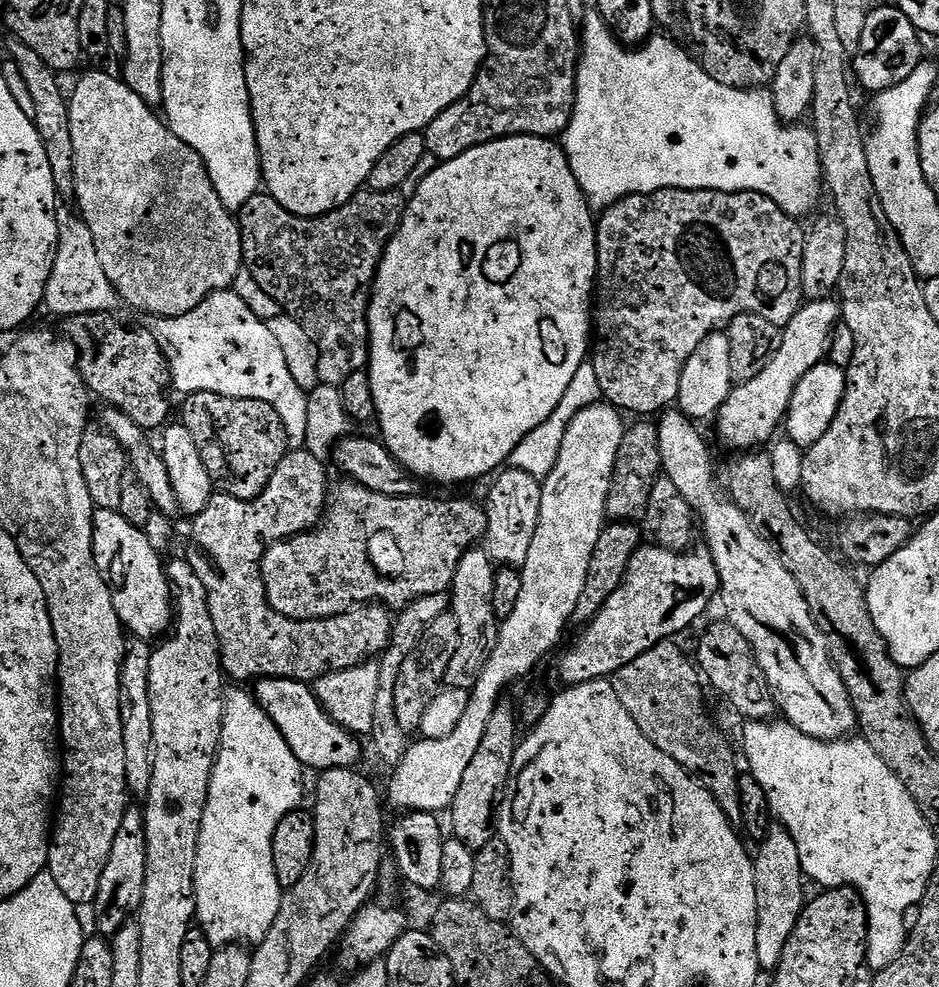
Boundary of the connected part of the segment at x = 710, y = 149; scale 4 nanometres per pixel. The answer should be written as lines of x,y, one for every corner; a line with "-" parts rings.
595,18
578,32
580,41
580,59
576,76
576,101
572,111
572,121
568,129
562,133
562,147
568,156
570,166
574,170
574,178
578,178
578,186
586,198
589,208
603,210
616,204
627,196
639,196
646,192
657,192
667,188
685,188
686,190
710,190
711,192
757,192
770,198
787,216
805,218
816,208
822,196
822,173
820,171
820,155
816,133
811,127
800,122
785,122
776,113
771,91
764,88
731,88
722,86
704,69
699,59
691,60
684,48
679,48
668,36
653,34
639,46
625,46
617,40
611,28
602,18

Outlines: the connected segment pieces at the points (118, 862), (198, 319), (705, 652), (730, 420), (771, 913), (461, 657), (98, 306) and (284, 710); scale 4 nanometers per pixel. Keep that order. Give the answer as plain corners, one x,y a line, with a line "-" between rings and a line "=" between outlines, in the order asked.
129,806
124,811
122,826
118,826
118,834
114,834
114,846
110,846
110,858
106,858
106,866
98,882
98,894
94,903
99,935
105,938
116,936
118,930
122,930
122,926
129,923
134,914
139,913
146,886
147,853
143,811
139,807
=
233,290
216,292
202,301
197,308
181,316
162,316
153,319
150,330
168,360
170,384
183,394
209,392
219,396
229,396
239,400
257,400
266,402
278,414
282,426
288,435
288,447
292,450
303,449
306,445
306,410
308,392
300,389
292,368
288,365
288,356
282,345
276,341
265,321
255,317
246,306
246,302
=
721,622
706,629
696,656
703,679
707,683
709,680
744,715
745,721
771,721
777,715
776,699
768,688
764,671
752,652
750,642
746,642
746,638
738,634
735,626
=
825,298
801,303
794,318
783,325
780,345
765,369
750,381
737,383
716,413
716,432
726,447
736,448
732,450
760,450
776,436
774,434
779,428
781,431
788,415
790,398
794,398
798,382
802,382
808,371
825,359
832,332
841,320
840,305
835,299
=
775,826
764,836
760,849
754,852
756,869
756,953
761,969
775,970
782,958
782,950
786,950
786,942
790,934
794,934
794,926
802,914
806,903
804,884
806,877
798,858
798,849
787,830
=
484,550
467,552
458,562
450,589
450,614
458,622
458,646
444,675
444,684
449,688
471,690
486,666
496,639
500,637
500,624
492,605
496,571
492,557
=
68,206
56,209
56,257
46,282
42,304
59,318
117,311
118,297
110,278
106,278
106,270
102,270
98,250
94,250
94,234
90,234
87,222
=
281,676
260,678
255,681
254,695
262,710
266,710
270,722
274,722
282,738
286,738
286,746
294,750
294,758
298,758
305,769
312,771
313,768
313,773
319,774
331,768
355,769
359,765
356,763
360,760
361,741
326,714
315,691
305,681
287,680

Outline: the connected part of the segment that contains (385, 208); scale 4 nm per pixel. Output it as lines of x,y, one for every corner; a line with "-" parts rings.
361,190
347,200
340,208
327,212
324,216
295,216
290,210
286,210
274,197
267,194
258,194
246,202
238,210
238,223
240,226
240,237
242,238
242,250
244,251
244,267
248,268
254,280
272,298
277,300
281,313
287,315
298,327
304,331
304,336
316,347
316,376
320,384
339,386
350,378
350,374
361,371
368,363
368,302
372,298
372,285
376,282
376,271
380,268
380,259
384,256
386,246
392,240
400,220
404,217
406,207
405,197
399,191
374,192

